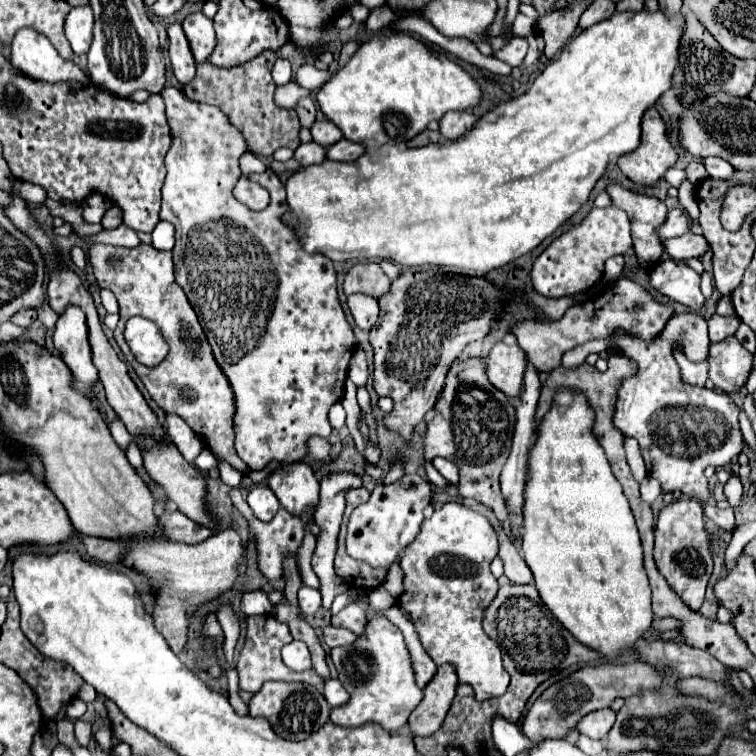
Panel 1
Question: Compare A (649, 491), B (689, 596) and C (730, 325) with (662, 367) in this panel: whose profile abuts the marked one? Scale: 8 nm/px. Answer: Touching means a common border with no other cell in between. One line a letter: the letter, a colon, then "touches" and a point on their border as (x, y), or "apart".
A: touches (658, 482)
B: touches (693, 498)
C: touches (708, 331)

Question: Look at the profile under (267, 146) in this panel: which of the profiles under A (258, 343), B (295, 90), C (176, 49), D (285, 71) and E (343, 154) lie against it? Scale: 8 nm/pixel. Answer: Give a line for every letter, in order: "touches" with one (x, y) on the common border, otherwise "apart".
A: touches (230, 123)
B: touches (277, 103)
C: touches (194, 75)
D: touches (271, 72)
E: apart

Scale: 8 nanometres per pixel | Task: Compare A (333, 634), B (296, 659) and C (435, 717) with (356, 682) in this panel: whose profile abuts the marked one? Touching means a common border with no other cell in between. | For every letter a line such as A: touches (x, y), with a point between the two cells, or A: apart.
A: touches (348, 646)
B: apart
C: touches (415, 707)

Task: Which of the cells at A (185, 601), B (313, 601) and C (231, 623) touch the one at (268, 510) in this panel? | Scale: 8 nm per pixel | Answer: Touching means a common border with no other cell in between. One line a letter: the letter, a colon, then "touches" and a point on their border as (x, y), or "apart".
A: apart
B: apart
C: apart

